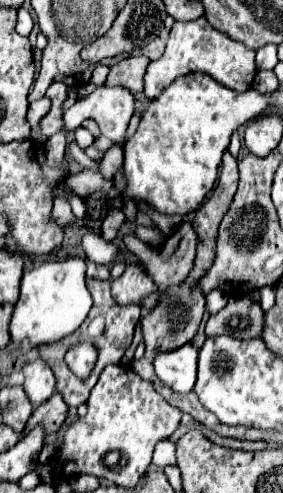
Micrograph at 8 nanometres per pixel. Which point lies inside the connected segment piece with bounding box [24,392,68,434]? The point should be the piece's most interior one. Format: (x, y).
(51, 415)

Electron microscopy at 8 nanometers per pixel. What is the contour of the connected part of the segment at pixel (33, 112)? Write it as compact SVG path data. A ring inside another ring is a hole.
M46 96L42 100L30 104L30 108L28 108L28 122L30 122L30 130L32 130L34 140L46 140L40 134L40 120L48 114L48 110L50 110L50 100Z

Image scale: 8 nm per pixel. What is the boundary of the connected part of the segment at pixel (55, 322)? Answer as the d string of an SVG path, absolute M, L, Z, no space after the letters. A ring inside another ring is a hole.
M84 258L42 262L26 270L22 276L20 298L14 304L14 312L10 320L12 342L28 340L30 346L40 346L70 336L84 322L92 306L92 298L84 284L84 276L86 276Z

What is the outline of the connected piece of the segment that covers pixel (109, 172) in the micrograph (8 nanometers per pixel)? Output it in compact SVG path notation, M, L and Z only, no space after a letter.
M116 144L116 146L112 146L112 148L106 152L106 156L104 156L102 164L100 164L100 172L102 172L102 176L104 176L106 180L112 180L120 166L122 166L122 148Z

